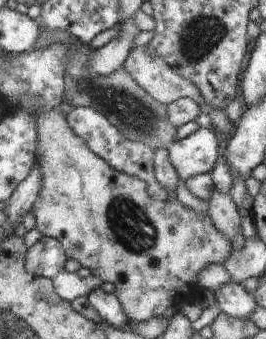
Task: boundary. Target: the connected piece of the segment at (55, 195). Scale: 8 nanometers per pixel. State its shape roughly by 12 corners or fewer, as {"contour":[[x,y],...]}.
{"contour":[[37,109],[37,230],[129,321],[201,302],[231,243]]}

